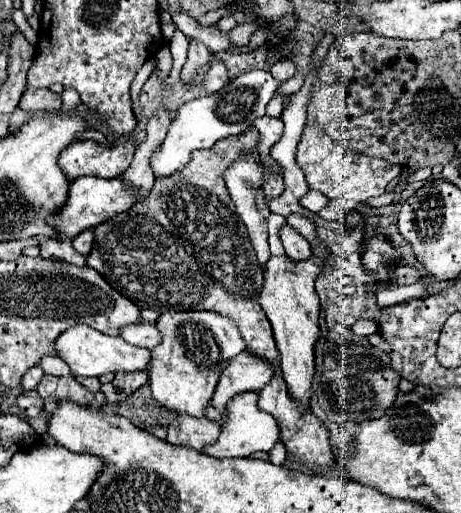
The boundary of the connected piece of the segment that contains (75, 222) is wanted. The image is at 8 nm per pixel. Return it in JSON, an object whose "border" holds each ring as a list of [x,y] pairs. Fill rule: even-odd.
{"border":[[[81,176],[71,182],[67,204],[63,206],[63,210],[57,216],[53,216],[53,220],[49,220],[49,224],[53,224],[59,230],[59,240],[69,240],[69,238],[75,238],[77,234],[81,234],[83,230],[93,228],[93,226],[113,218],[115,214],[129,210],[135,200],[137,200],[137,188],[133,188],[131,184],[121,180],[121,176],[109,178],[109,180],[95,178],[95,176]]]}

